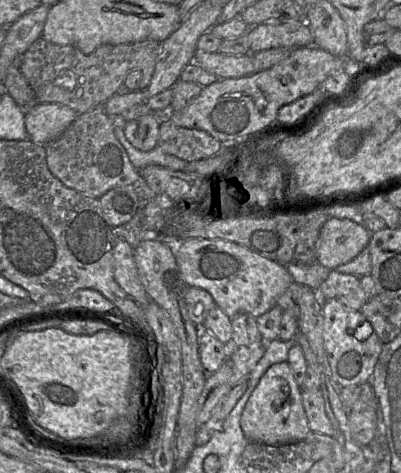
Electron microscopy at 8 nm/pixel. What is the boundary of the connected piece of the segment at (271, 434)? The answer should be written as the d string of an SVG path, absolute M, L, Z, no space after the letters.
M288 361L271 365L263 374L245 405L240 425L249 441L268 445L296 443L312 432L302 403L302 388Z

